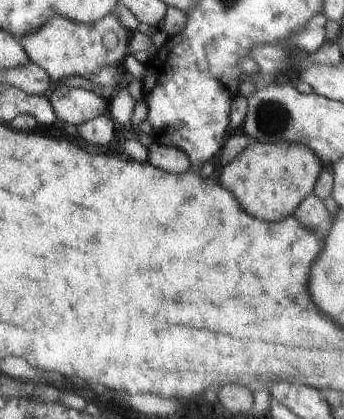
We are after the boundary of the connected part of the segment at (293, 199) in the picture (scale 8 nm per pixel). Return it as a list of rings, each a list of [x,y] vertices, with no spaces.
[[[251,139],[242,154],[238,153],[226,170],[222,168],[220,184],[232,192],[240,208],[244,208],[250,216],[264,222],[280,222],[282,218],[292,216],[296,206],[313,194],[321,170],[321,160],[303,145],[263,143]]]

